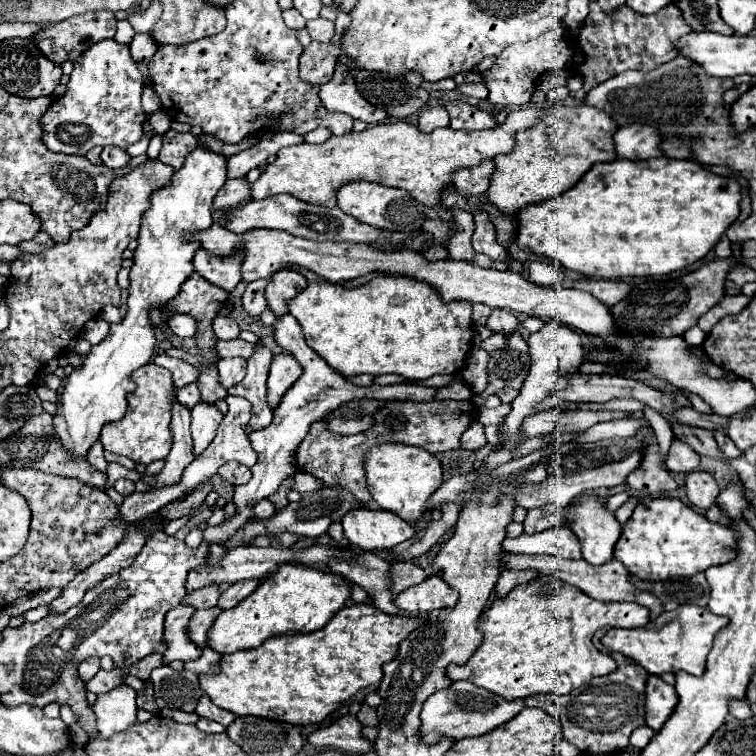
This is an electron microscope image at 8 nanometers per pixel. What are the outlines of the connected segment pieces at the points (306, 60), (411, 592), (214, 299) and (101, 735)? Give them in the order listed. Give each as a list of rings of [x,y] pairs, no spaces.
[[[311,41],[309,47],[301,53],[299,75],[309,83],[327,83],[333,75],[333,69],[341,55],[341,43],[317,43]]]
[[[429,577],[423,583],[411,585],[395,597],[395,605],[405,611],[433,611],[443,607],[453,607],[459,593],[453,591],[443,579]]]
[[[193,273],[183,285],[179,295],[169,303],[167,311],[177,311],[177,313],[187,313],[197,319],[197,343],[199,349],[205,355],[205,361],[217,361],[217,353],[213,349],[215,345],[215,335],[211,331],[211,321],[217,315],[217,307],[225,303],[225,299],[231,299],[231,293],[221,291],[217,285],[209,283],[207,279],[201,279],[201,275]]]
[[[127,685],[115,687],[113,691],[97,697],[97,701],[91,705],[97,717],[97,739],[109,739],[137,721],[135,699],[135,689]]]

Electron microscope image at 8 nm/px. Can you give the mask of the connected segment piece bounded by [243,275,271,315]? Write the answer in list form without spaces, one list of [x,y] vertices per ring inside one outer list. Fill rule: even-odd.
[[[271,275],[267,279],[257,279],[253,283],[247,285],[245,293],[243,293],[243,307],[245,311],[249,311],[251,315],[261,315],[263,313],[263,287],[269,283]]]

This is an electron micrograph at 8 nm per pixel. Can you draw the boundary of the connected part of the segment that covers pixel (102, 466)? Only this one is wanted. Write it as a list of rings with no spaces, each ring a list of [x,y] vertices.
[[[100,441],[94,443],[93,446],[90,448],[87,459],[93,466],[99,469],[99,471],[107,473],[108,463],[105,460],[104,448]]]

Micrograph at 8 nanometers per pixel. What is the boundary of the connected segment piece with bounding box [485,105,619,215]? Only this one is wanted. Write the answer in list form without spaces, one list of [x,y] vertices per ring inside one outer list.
[[[551,105],[537,127],[517,133],[517,145],[509,155],[495,157],[495,171],[485,193],[487,201],[503,215],[515,215],[521,207],[541,203],[573,187],[595,163],[613,161],[613,133],[619,127],[605,113],[587,105]]]

